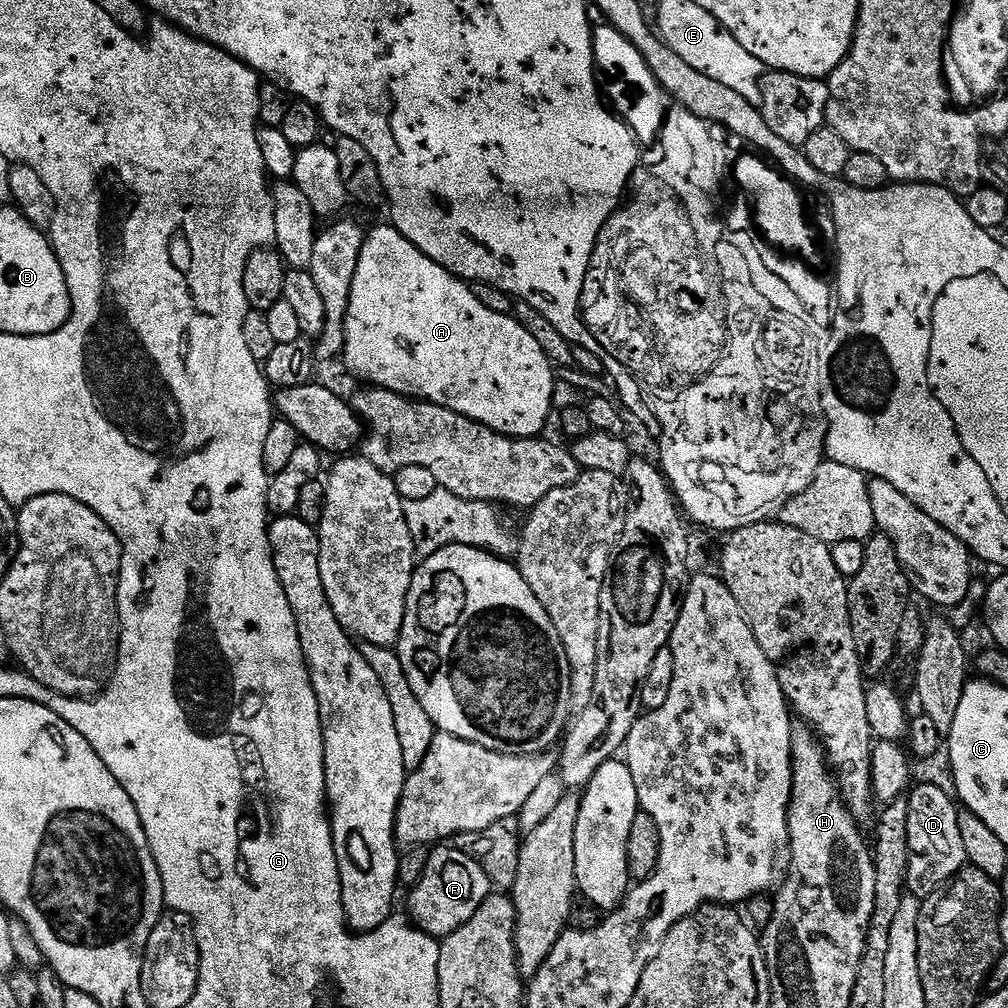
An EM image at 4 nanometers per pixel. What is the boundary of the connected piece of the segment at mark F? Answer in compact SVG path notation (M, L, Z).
M436 846L429 852L432 853L424 864L424 873L408 900L407 915L411 923L421 928L427 936L443 938L458 930L458 926L470 922L478 906L493 895L494 889L486 870L482 870L482 866L478 866L478 862L462 850L454 846Z

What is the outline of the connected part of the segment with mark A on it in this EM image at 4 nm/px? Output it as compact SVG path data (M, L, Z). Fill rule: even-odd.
M387 226L388 228L376 228L373 232L369 231L364 237L364 245L362 246L362 254L358 257L358 270L354 270L354 286L350 290L350 306L348 307L348 317L344 323L344 351L342 353L342 361L357 376L360 380L365 380L365 385L375 386L378 388L385 388L391 392L396 392L400 396L406 396L414 400L425 400L428 404L437 404L443 408L449 408L454 410L458 414L462 414L466 418L471 420L477 420L480 424L485 424L490 430L497 432L502 436L513 436L518 440L526 440L529 438L536 438L541 435L540 432L548 424L548 415L552 412L552 396L554 400L554 393L557 391L558 385L556 386L556 376L554 373L554 365L548 360L546 354L543 353L542 347L534 340L534 336L530 334L530 330L523 327L520 321L517 320L515 315L503 316L498 314L494 310L490 310L486 306L482 306L482 302L478 302L478 298L472 293L471 287L465 281L460 280L457 276L452 275L451 272L447 272L442 266L438 266L438 262L434 262L426 254L422 254L418 251L407 238L403 236L395 226Z

